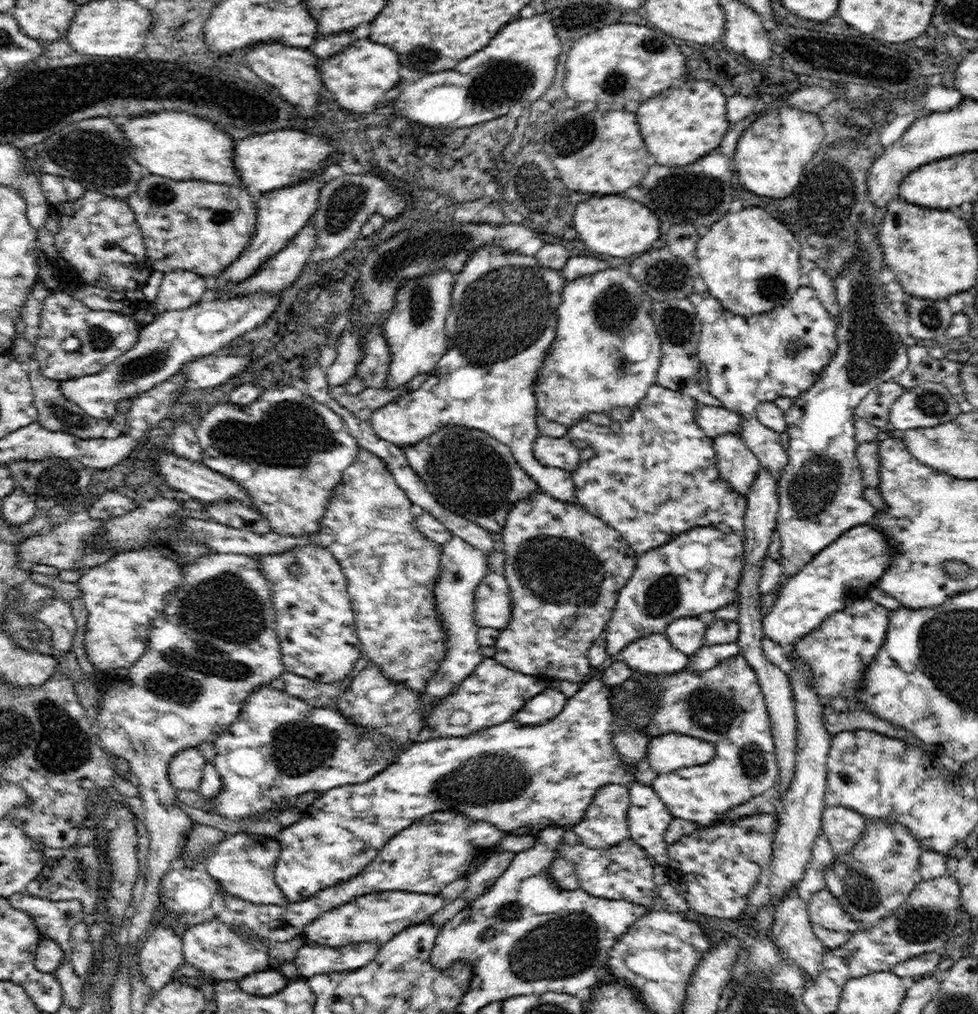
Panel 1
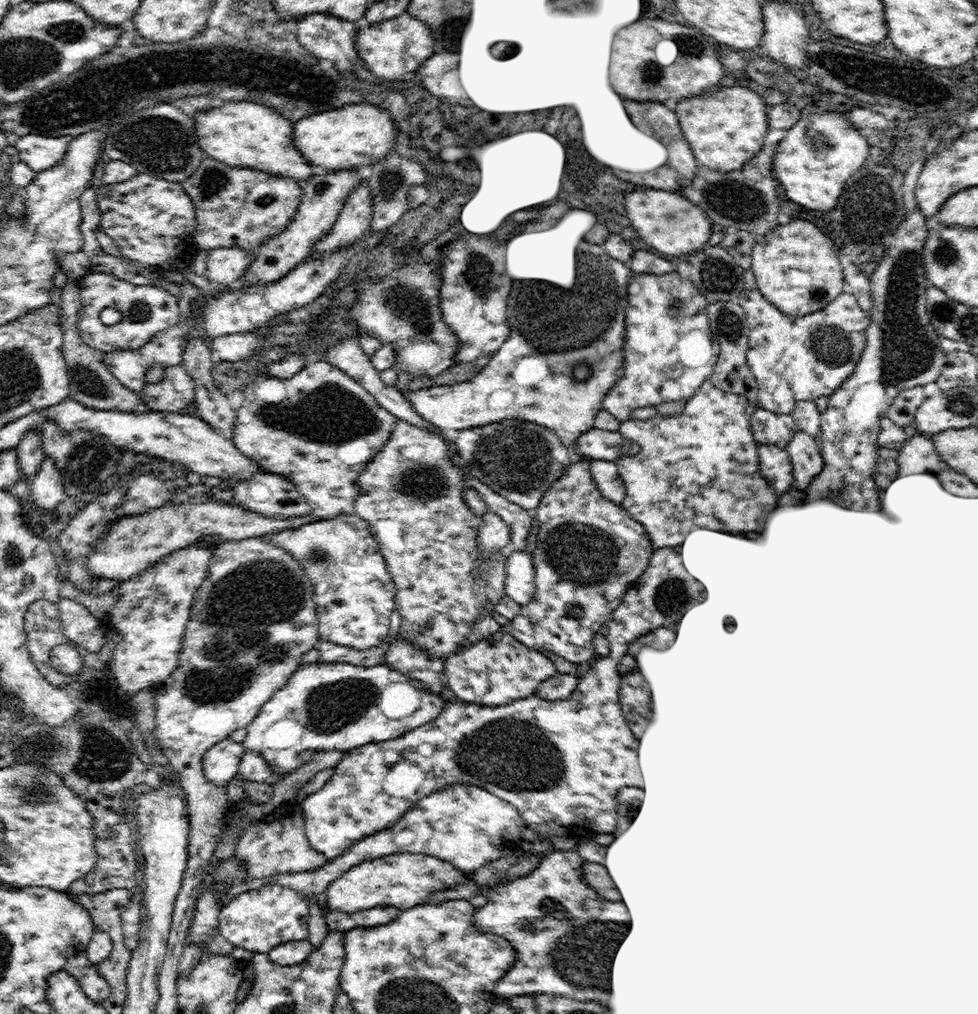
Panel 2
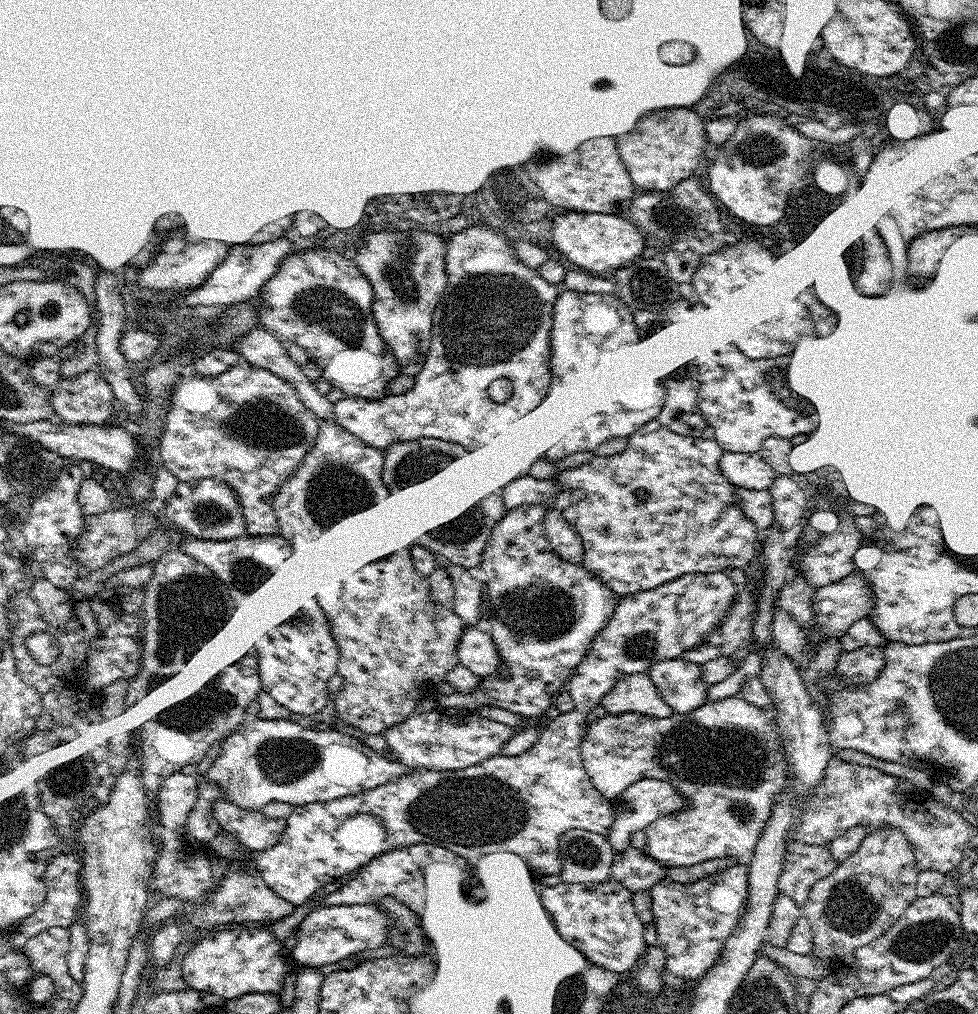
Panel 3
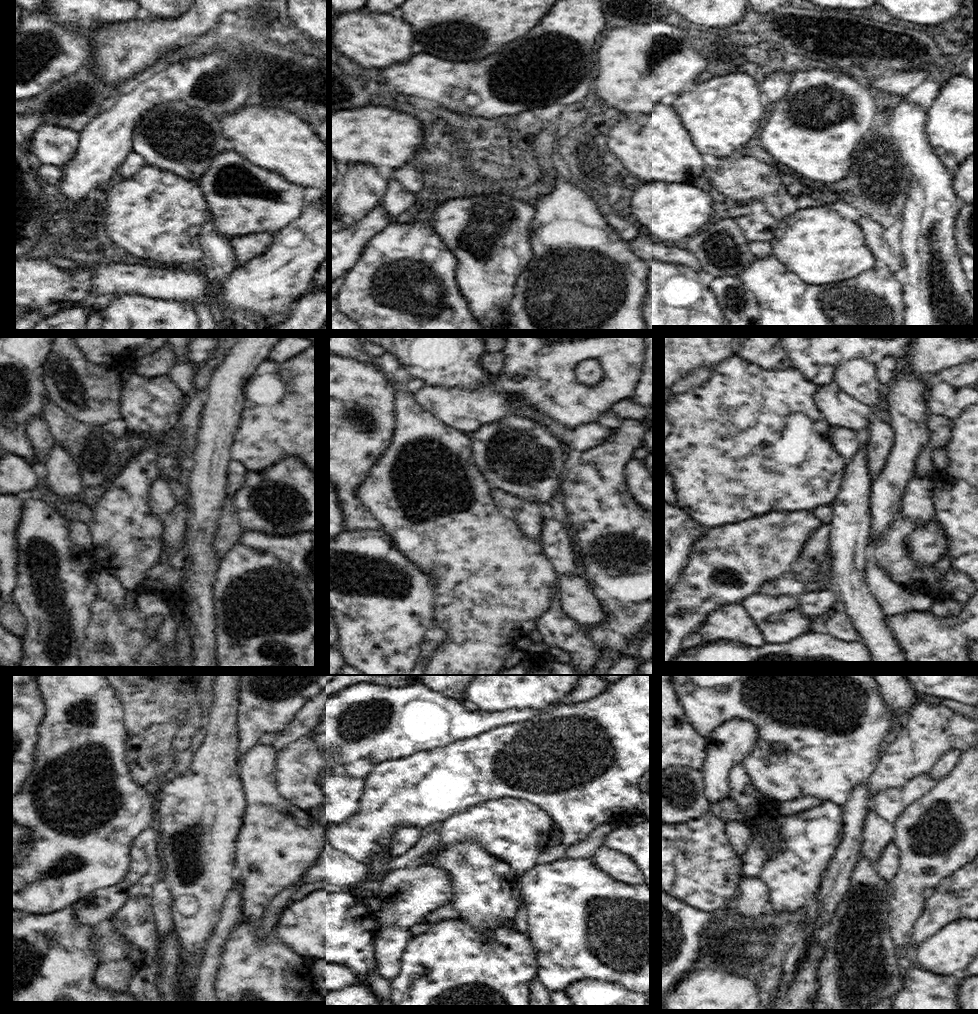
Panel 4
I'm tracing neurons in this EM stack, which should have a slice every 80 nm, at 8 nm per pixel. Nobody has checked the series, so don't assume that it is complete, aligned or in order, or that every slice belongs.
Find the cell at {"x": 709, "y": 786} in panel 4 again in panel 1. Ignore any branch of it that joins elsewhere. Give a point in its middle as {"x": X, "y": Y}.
{"x": 667, "y": 753}

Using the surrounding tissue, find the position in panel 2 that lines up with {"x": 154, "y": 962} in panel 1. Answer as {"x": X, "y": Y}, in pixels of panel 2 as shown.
{"x": 195, "y": 943}

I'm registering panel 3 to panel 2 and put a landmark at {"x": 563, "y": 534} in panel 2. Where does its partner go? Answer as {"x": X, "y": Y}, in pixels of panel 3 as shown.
{"x": 511, "y": 593}

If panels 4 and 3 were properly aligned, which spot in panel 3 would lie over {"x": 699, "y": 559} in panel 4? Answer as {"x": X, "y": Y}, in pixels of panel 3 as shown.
{"x": 610, "y": 631}

